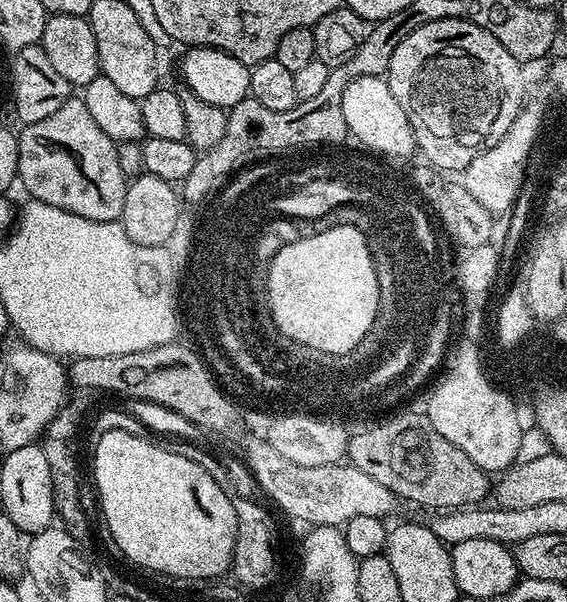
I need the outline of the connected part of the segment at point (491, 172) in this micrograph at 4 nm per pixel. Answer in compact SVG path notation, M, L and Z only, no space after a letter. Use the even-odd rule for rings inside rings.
M531 101L522 108L515 123L511 123L511 127L507 127L507 135L503 135L503 139L499 139L499 143L492 145L485 153L475 155L475 159L471 159L471 163L467 167L469 180L467 185L475 195L475 199L479 199L479 203L483 203L483 207L487 207L487 211L495 219L508 218L512 212L518 189L526 177L529 148L543 130L546 106L543 107L539 102Z

